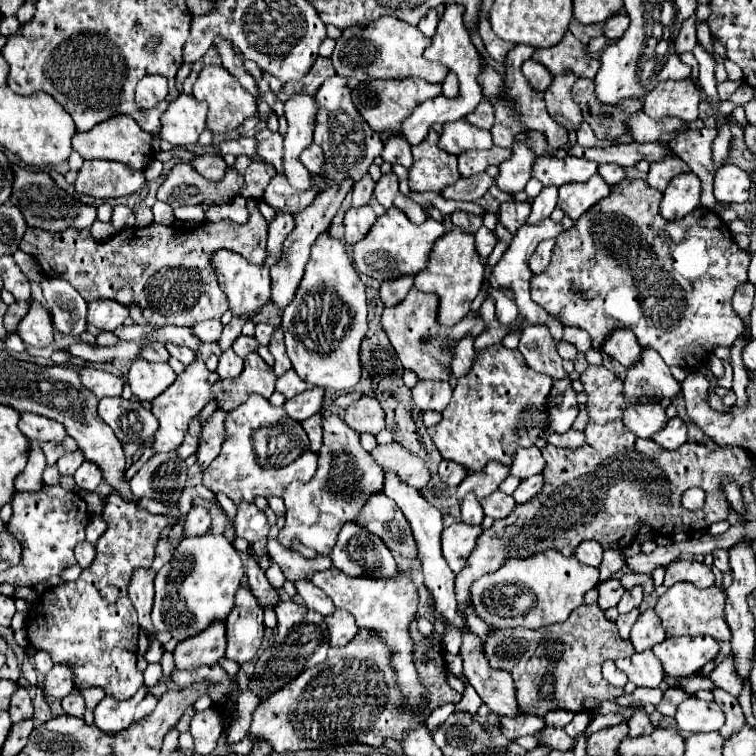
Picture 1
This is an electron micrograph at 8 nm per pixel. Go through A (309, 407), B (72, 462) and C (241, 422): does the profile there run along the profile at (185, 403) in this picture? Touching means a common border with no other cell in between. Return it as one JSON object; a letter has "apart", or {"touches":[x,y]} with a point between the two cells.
{"A":"apart","B":"apart","C":"apart"}

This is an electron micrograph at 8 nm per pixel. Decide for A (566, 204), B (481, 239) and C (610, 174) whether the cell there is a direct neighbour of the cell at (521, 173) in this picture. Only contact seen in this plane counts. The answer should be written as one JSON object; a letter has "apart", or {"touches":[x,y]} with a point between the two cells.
{"A":"apart","B":"apart","C":"apart"}

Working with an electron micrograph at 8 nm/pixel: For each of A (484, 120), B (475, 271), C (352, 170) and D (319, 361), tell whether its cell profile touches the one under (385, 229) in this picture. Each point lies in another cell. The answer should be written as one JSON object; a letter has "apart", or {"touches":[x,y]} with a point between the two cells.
{"A":"apart","B":{"touches":[429,256]},"C":"apart","D":{"touches":[356,267]}}

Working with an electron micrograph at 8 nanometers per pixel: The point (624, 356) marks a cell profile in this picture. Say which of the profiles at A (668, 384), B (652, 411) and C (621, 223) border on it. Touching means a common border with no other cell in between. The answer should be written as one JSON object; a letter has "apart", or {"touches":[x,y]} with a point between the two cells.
{"A":{"touches":[638,361]},"B":"apart","C":{"touches":[623,329]}}

